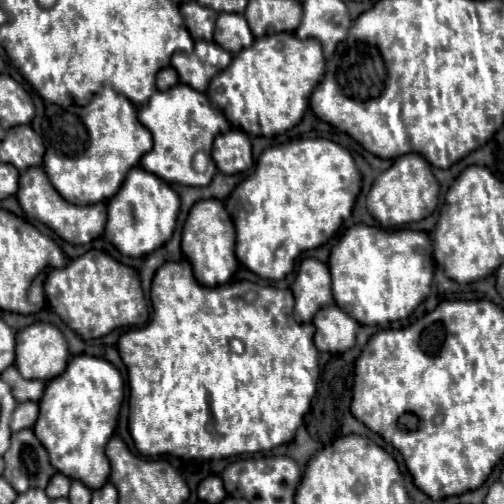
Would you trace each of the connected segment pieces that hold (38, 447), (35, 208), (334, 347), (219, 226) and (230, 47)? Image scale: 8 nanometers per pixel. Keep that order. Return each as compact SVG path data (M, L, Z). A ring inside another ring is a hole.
M20 430L12 434L12 446L4 454L6 470L4 478L16 488L18 494L28 488L46 488L54 476L54 468L46 456L44 446L36 440L32 430Z
M36 166L36 168L28 168L20 174L20 188L18 188L18 202L22 206L22 210L30 216L40 220L42 224L46 224L48 228L52 228L62 240L70 242L70 244L88 244L94 238L98 238L104 232L104 216L106 216L106 206L104 204L90 204L90 206L76 206L76 204L68 204L50 184L46 172Z
M336 304L316 312L314 326L316 326L314 344L320 352L340 354L356 344L358 322L352 320L352 316L348 316Z
M200 200L192 206L182 230L182 254L190 262L194 276L202 286L214 288L230 282L238 268L234 242L236 242L234 224L220 200Z
M220 14L216 20L214 42L220 44L226 52L238 54L254 42L254 36L242 14Z

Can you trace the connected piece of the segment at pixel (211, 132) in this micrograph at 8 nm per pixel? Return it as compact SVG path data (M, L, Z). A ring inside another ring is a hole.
M176 84L176 88L170 88L168 92L156 92L140 110L138 110L140 122L150 130L154 138L154 148L144 154L140 166L146 172L152 172L154 176L160 176L164 182L178 182L184 186L206 186L210 184L212 176L216 174L216 166L210 160L210 150L216 134L228 130L228 122L218 112L210 100L196 92L194 88L188 88L188 84ZM196 152L204 152L210 160L208 170L204 174L194 172L192 168L192 156Z

